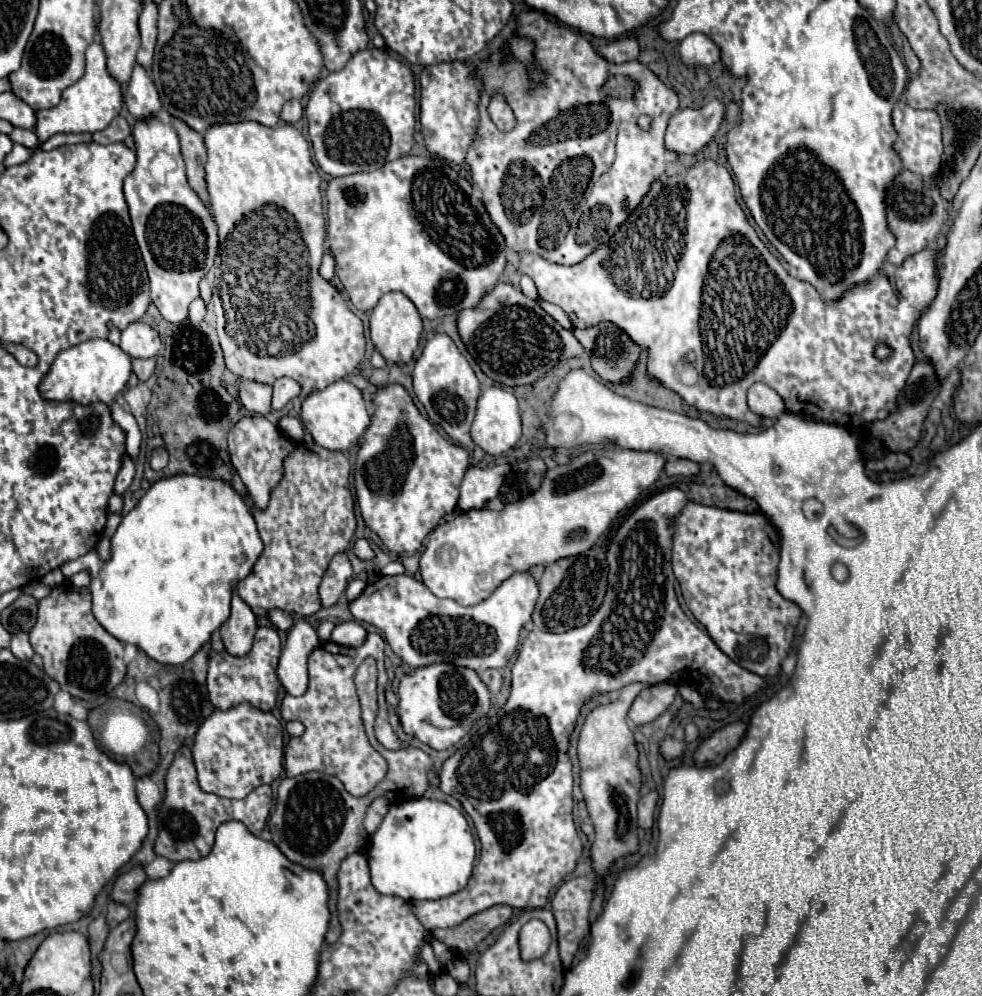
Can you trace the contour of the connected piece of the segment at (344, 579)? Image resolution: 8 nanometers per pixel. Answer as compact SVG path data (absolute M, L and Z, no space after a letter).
M339 554L339 556L333 556L325 576L323 576L323 582L319 586L319 596L321 596L321 604L323 606L333 606L339 596L345 592L349 580L351 580L351 562L345 554Z

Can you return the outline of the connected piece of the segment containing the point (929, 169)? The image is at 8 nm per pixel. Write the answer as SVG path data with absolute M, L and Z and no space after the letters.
M899 100L893 108L893 126L897 132L893 150L899 154L903 168L927 178L935 178L941 170L941 154L943 154L939 116L935 116L933 110L915 110L903 100Z

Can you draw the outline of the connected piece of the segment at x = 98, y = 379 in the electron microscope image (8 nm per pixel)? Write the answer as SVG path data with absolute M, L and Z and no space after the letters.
M91 338L71 346L55 358L49 374L43 378L39 390L47 400L73 400L79 404L105 402L109 404L127 384L131 376L131 356L107 338Z

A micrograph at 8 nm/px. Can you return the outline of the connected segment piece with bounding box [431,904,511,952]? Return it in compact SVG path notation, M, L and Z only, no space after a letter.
M497 904L497 906L491 906L483 912L473 914L471 918L467 918L465 922L457 924L457 926L431 930L431 938L443 942L453 952L469 952L487 934L491 934L491 930L495 930L497 926L507 924L509 918L511 918L511 906Z

